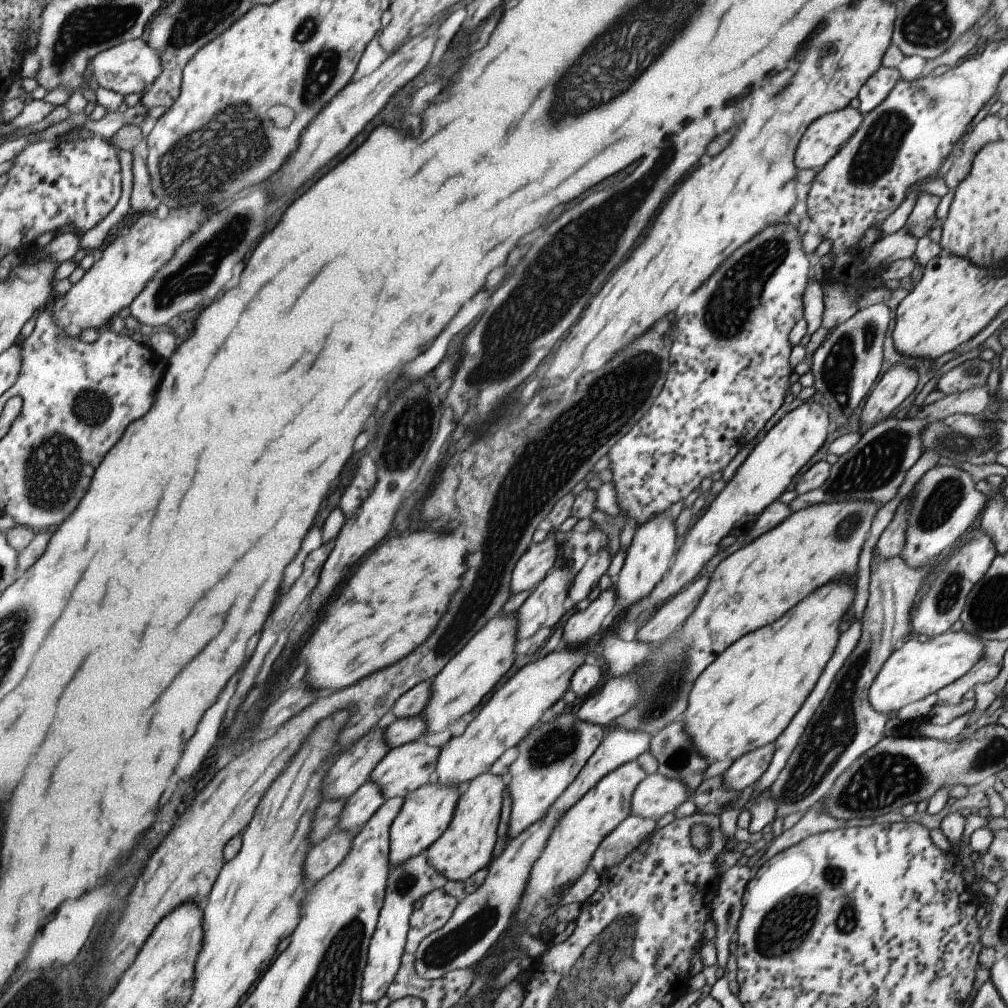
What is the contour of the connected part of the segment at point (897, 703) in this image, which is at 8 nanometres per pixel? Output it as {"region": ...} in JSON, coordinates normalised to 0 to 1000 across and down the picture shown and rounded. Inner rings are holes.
{"region":[[[952,624],[938,626],[917,637],[910,634],[892,639],[880,652],[870,671],[861,681],[860,692],[864,704],[881,708],[888,706],[902,696],[908,696],[920,688],[926,688],[938,680],[955,671],[976,649],[974,633]]]}

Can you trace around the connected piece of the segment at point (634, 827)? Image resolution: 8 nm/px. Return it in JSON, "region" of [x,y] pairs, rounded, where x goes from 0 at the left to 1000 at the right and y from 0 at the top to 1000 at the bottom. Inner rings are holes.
{"region":[[[623,809],[589,843],[585,859],[592,867],[600,865],[606,859],[616,855],[616,852],[632,841],[649,823],[650,812],[638,812],[634,809]]]}

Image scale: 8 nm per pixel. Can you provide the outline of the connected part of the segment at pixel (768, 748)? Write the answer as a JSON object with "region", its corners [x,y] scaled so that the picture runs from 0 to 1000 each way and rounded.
{"region":[[[765,735],[736,748],[716,768],[718,779],[735,786],[760,765],[767,747],[768,735]]]}

